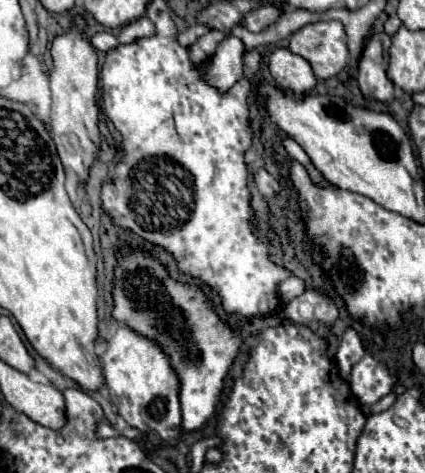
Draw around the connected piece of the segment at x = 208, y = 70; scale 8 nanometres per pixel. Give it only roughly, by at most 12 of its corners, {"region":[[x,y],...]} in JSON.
{"region":[[227,36],[201,78],[221,94],[243,76],[243,40]]}

